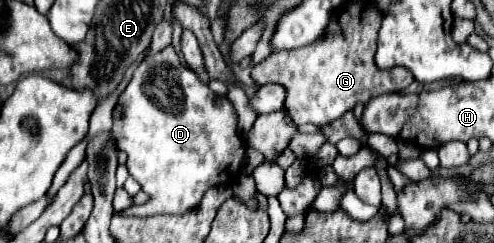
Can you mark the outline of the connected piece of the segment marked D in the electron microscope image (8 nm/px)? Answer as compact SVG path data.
M167 46L163 52L145 58L145 60L137 66L137 70L133 72L133 80L129 82L129 86L127 86L125 92L123 92L123 104L127 104L127 112L123 112L123 124L113 124L113 132L115 132L115 136L119 136L119 150L127 152L127 156L129 156L129 158L127 158L129 174L141 184L141 190L149 194L149 200L147 200L145 204L141 204L141 206L135 206L135 204L133 204L133 206L129 206L129 208L125 208L125 210L121 210L121 212L115 212L115 216L147 218L147 216L155 216L155 214L183 214L183 212L191 212L191 208L195 208L195 204L199 204L199 200L203 198L203 194L205 194L209 188L219 186L219 184L229 184L229 182L233 182L233 180L239 176L239 172L243 170L247 146L245 146L243 136L239 134L239 128L237 128L237 112L235 112L231 100L229 100L227 96L217 96L215 92L211 92L209 86L203 84L195 72L191 72L189 68L185 68L185 66L181 64L181 58L179 58L179 54L175 52L173 46Z

